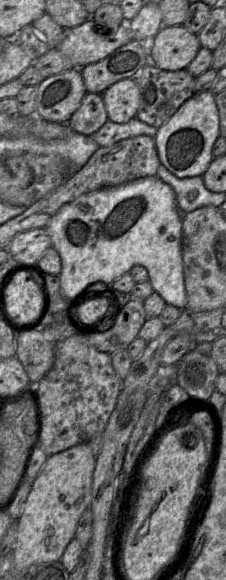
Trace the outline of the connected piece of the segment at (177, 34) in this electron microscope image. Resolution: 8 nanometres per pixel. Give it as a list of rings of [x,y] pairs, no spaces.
[[[183,25],[163,26],[156,36],[146,44],[149,63],[167,71],[187,69],[201,48],[198,35]]]

